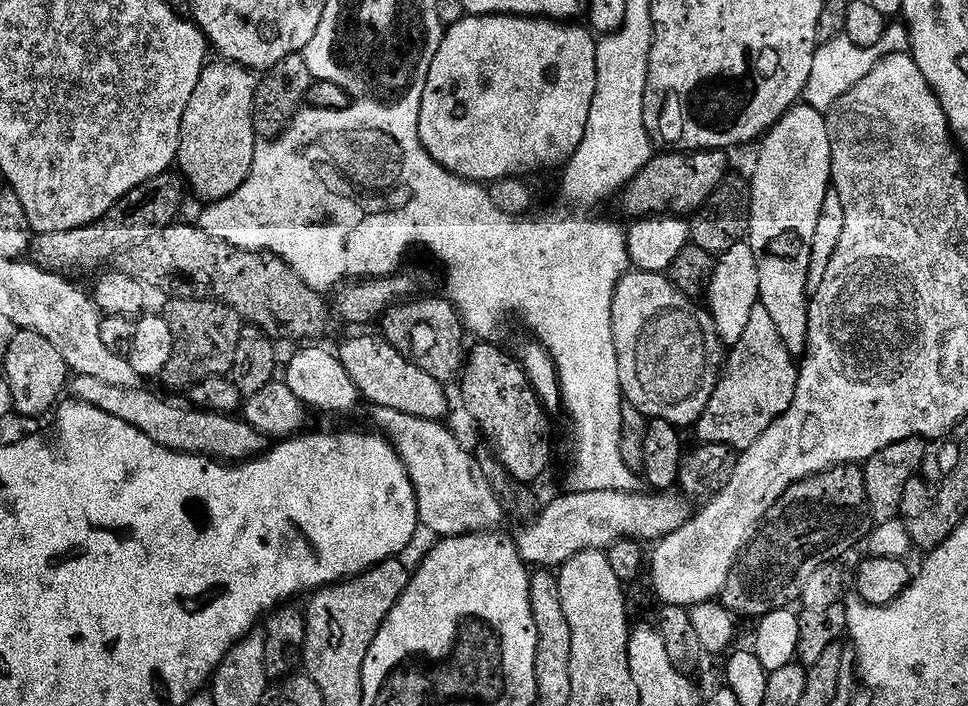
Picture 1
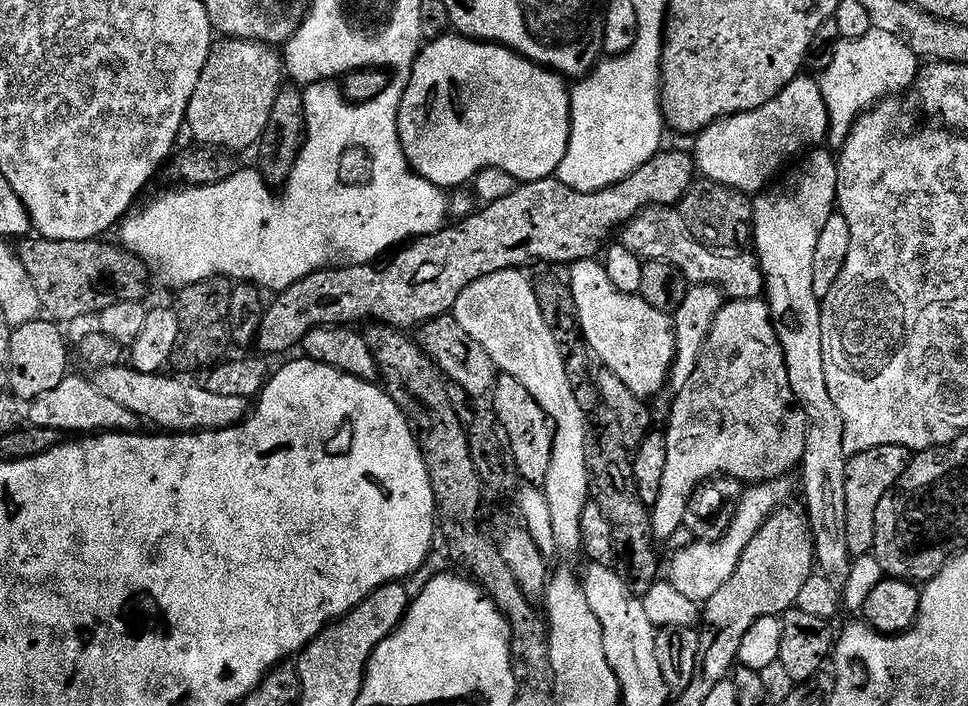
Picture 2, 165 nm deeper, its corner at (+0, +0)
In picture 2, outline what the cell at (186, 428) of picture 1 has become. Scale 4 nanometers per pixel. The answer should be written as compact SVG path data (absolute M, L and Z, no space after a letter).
M75 374L65 376L62 382L58 382L58 386L54 386L54 390L46 390L46 394L42 394L38 399L31 401L26 408L26 420L31 427L58 430L62 434L136 432L139 429L138 426L141 427L142 424L140 417L130 410L126 410L126 406L118 406L118 402L114 402L107 394L102 394L99 383L93 382L91 384L86 377L75 376Z

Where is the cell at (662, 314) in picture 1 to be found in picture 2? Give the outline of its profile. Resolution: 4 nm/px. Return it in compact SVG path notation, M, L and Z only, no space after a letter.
M599 259L580 260L571 265L570 283L574 302L578 306L580 328L584 332L584 340L595 359L604 363L603 367L614 373L634 394L641 398L656 396L664 388L664 383L669 383L672 374L672 364L676 361L676 326L669 313L650 306L644 297L639 294L623 292L610 282L607 267Z

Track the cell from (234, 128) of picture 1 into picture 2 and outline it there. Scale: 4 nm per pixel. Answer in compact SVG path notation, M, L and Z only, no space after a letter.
M220 38L215 41L210 50L210 58L202 70L202 78L198 78L198 86L194 90L194 98L190 98L190 106L186 117L187 131L192 131L192 140L198 144L213 144L215 148L226 148L233 154L241 154L247 148L255 149L260 143L262 134L266 130L266 122L270 122L270 110L274 110L274 100L278 98L280 89L285 83L286 73L281 53L271 44L260 44L257 40L234 40L231 38Z

